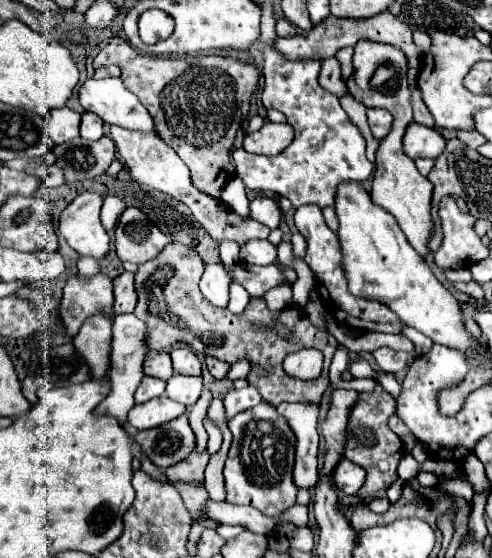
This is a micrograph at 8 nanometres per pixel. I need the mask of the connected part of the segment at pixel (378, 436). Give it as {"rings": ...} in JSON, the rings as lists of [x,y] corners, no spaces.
{"rings":[[[377,386],[373,392],[360,395],[349,414],[349,422],[345,428],[345,446],[341,456],[357,462],[367,470],[367,480],[363,488],[357,492],[359,498],[369,498],[369,496],[375,496],[379,490],[387,490],[391,482],[397,478],[397,464],[401,456],[395,456],[395,454],[403,450],[403,442],[387,426],[389,416],[395,414],[395,406],[397,406],[395,398],[389,392],[385,392],[381,386]]]}

